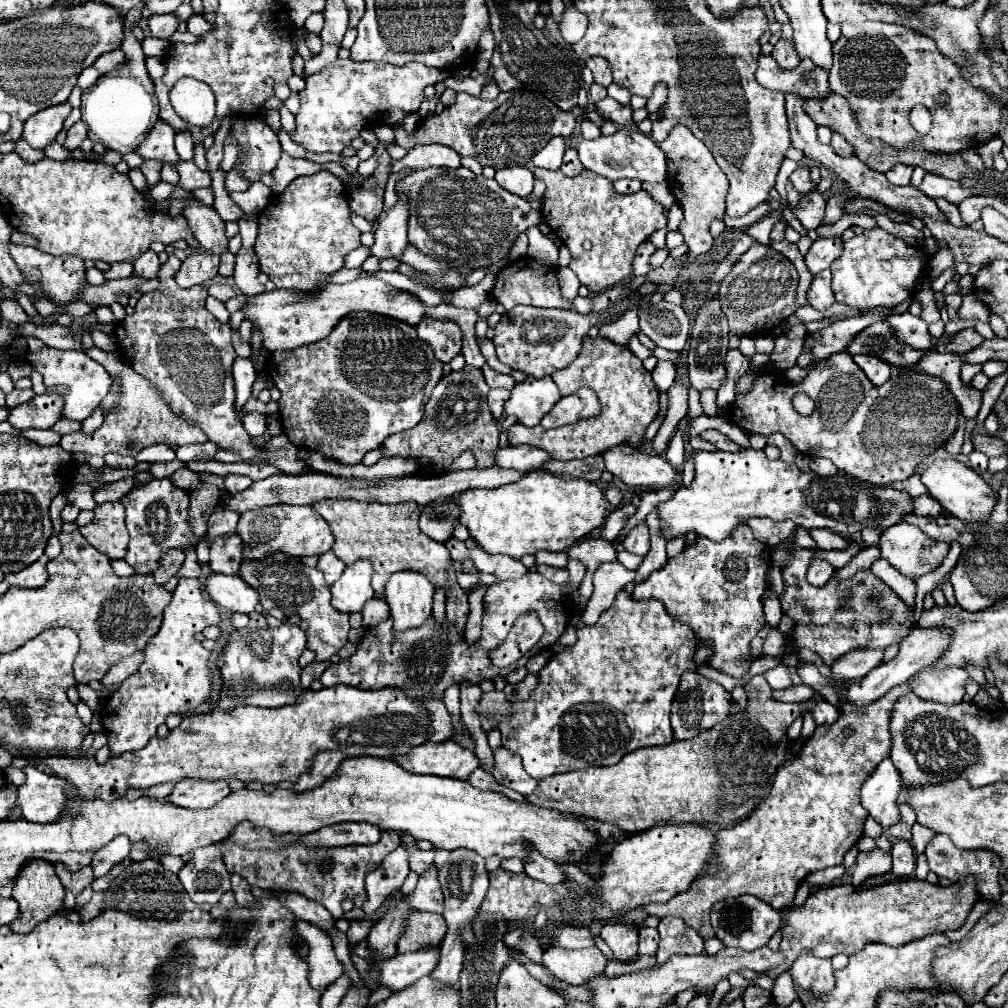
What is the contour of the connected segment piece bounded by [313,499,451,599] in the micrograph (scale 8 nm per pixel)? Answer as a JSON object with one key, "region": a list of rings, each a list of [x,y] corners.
{"region":[[[325,499],[315,503],[313,507],[329,525],[335,535],[333,553],[345,563],[353,565],[359,559],[369,559],[373,563],[373,589],[375,597],[383,599],[385,583],[397,571],[417,571],[423,573],[433,585],[439,585],[447,591],[447,565],[451,561],[447,547],[443,543],[431,541],[431,537],[423,535],[417,527],[419,507],[417,503],[397,503],[397,505],[383,505],[383,503],[367,503],[367,501],[335,501]]]}

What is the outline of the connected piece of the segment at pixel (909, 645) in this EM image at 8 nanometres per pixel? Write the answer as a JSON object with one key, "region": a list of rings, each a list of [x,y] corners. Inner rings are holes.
{"region":[[[915,629],[907,639],[901,641],[901,647],[899,647],[899,653],[895,659],[875,667],[871,673],[867,673],[867,677],[863,677],[861,681],[855,681],[849,691],[847,691],[847,703],[851,705],[857,705],[857,707],[863,707],[863,705],[869,705],[873,703],[875,699],[883,697],[891,687],[907,681],[909,677],[913,677],[919,669],[935,663],[939,659],[939,655],[945,651],[947,647],[947,639],[949,633],[947,631],[935,631],[935,629]]]}

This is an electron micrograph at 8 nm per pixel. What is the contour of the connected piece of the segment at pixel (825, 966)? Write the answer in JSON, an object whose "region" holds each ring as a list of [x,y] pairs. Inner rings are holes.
{"region":[[[803,953],[789,969],[793,983],[813,995],[829,993],[835,987],[835,975],[831,959],[817,959],[811,953]]]}

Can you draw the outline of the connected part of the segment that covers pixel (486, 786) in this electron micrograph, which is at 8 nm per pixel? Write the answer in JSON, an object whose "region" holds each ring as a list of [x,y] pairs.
{"region":[[[478,768],[473,773],[471,773],[468,781],[471,783],[471,785],[473,785],[473,787],[477,787],[483,791],[489,790],[501,793],[502,795],[505,795],[506,797],[509,797],[515,801],[526,802],[525,796],[497,783],[497,781],[494,780],[493,775],[488,774],[482,768]]]}

